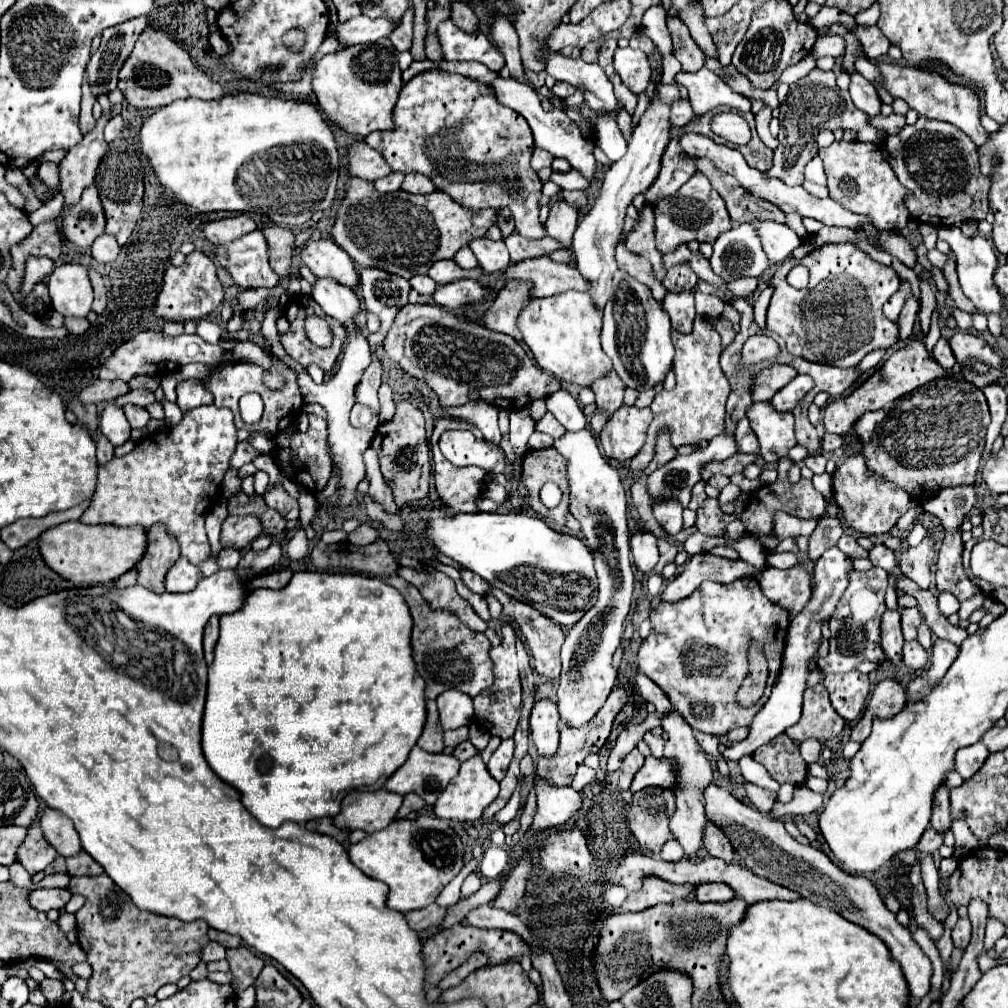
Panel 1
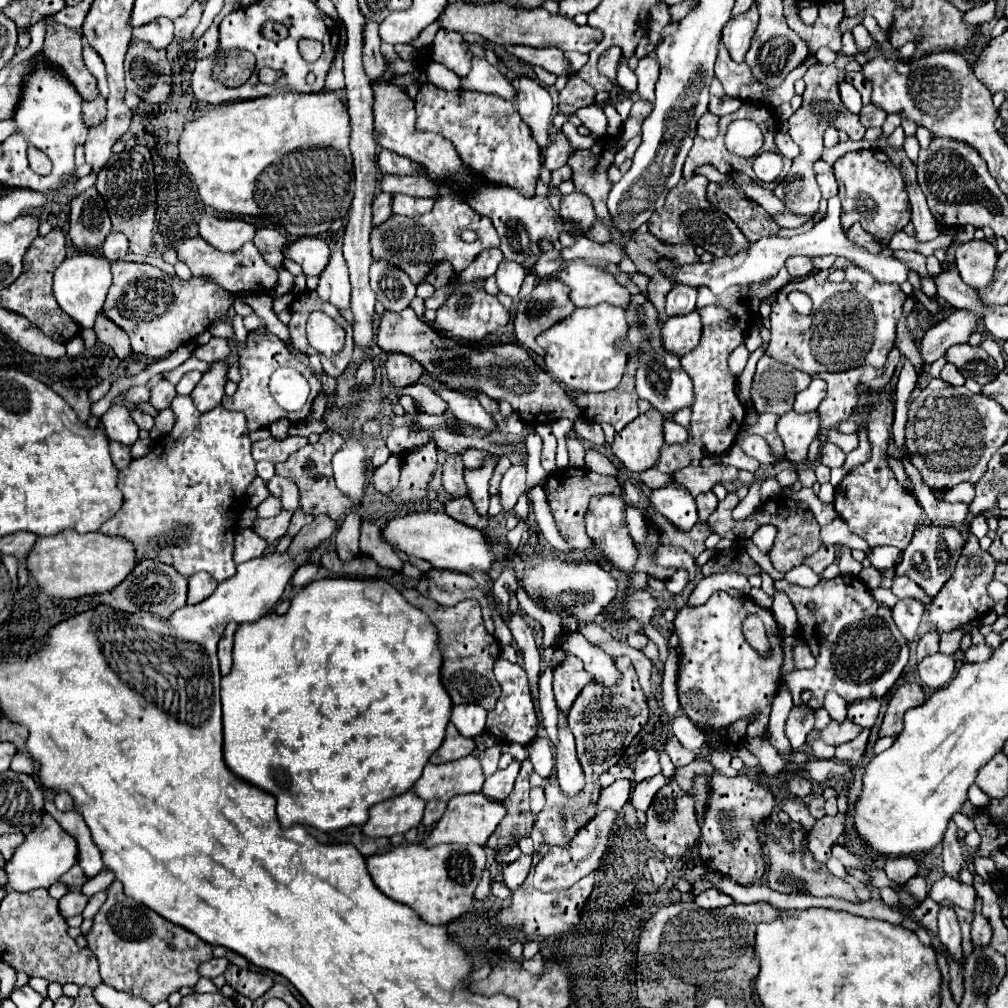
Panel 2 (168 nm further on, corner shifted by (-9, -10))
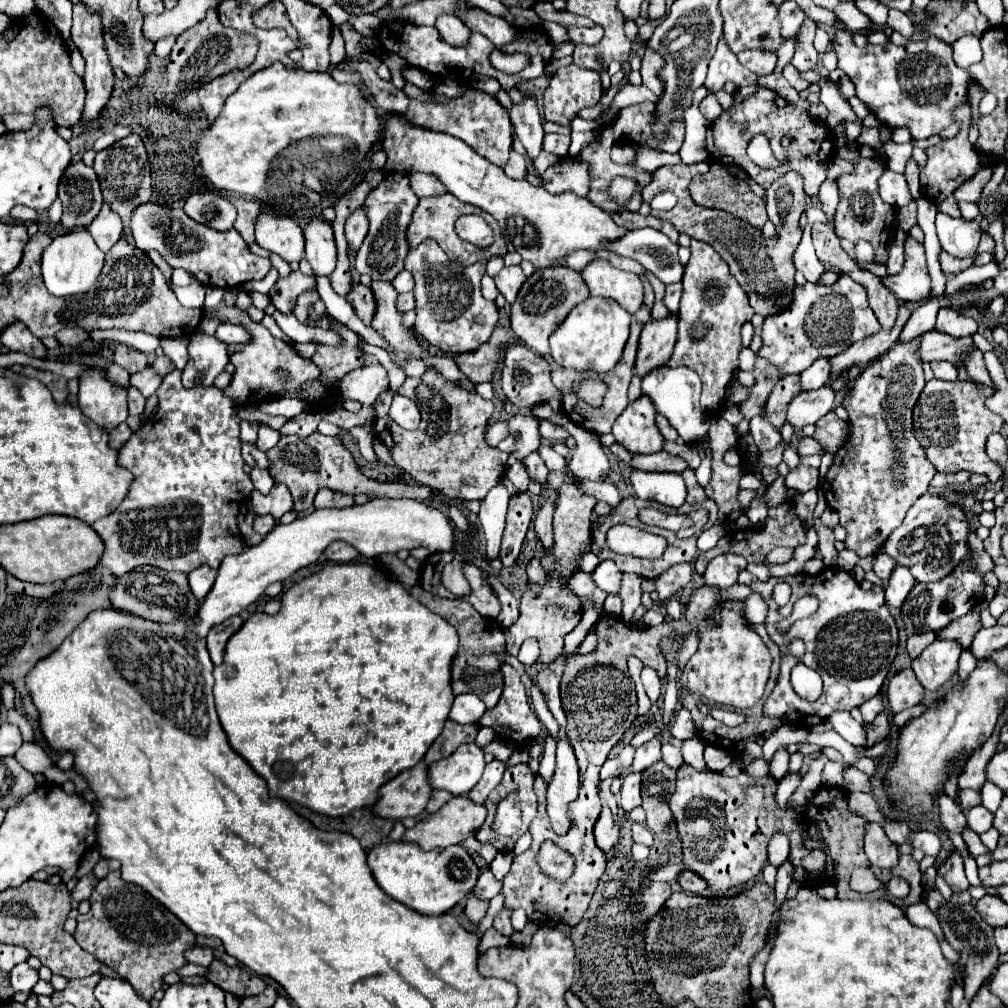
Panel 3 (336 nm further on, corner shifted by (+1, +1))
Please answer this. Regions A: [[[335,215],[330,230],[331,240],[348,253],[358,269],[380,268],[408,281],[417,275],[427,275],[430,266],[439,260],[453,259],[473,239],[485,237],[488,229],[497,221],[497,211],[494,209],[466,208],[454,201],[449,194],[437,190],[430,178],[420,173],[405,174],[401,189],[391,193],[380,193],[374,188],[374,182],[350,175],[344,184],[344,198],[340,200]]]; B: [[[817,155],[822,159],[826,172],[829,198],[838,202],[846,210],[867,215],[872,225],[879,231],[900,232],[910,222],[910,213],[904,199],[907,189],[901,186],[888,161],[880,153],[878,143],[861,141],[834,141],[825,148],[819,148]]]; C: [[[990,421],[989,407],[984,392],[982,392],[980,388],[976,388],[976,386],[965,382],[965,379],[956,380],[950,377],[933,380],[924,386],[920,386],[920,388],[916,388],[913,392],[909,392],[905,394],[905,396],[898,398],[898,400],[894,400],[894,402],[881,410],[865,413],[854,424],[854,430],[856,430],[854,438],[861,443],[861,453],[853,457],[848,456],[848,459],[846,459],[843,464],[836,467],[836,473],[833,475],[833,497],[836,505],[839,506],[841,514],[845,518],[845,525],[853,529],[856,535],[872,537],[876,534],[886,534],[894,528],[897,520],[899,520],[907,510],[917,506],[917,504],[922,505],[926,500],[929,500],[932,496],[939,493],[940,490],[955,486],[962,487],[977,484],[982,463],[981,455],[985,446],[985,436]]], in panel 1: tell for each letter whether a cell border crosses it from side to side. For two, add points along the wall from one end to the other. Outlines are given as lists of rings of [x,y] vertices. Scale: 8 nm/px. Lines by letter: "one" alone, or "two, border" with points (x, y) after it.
A: two, border (401, 189), (421, 194), (436, 191)
B: one
C: two, border (860, 453), (870, 470), (903, 489), (918, 503)

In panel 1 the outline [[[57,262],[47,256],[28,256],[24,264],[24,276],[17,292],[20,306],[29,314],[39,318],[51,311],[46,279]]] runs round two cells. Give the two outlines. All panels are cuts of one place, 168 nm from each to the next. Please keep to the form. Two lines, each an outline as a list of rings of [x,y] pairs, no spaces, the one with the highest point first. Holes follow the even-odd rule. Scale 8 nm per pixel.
[[[28,256],[24,264],[24,276],[19,291],[17,292],[18,300],[28,296],[32,292],[35,284],[46,281],[52,273],[57,262],[47,258],[47,256]]]
[[[46,281],[35,284],[32,292],[29,292],[28,296],[19,300],[19,304],[33,316],[41,318],[43,315],[47,315],[51,311],[51,302]]]

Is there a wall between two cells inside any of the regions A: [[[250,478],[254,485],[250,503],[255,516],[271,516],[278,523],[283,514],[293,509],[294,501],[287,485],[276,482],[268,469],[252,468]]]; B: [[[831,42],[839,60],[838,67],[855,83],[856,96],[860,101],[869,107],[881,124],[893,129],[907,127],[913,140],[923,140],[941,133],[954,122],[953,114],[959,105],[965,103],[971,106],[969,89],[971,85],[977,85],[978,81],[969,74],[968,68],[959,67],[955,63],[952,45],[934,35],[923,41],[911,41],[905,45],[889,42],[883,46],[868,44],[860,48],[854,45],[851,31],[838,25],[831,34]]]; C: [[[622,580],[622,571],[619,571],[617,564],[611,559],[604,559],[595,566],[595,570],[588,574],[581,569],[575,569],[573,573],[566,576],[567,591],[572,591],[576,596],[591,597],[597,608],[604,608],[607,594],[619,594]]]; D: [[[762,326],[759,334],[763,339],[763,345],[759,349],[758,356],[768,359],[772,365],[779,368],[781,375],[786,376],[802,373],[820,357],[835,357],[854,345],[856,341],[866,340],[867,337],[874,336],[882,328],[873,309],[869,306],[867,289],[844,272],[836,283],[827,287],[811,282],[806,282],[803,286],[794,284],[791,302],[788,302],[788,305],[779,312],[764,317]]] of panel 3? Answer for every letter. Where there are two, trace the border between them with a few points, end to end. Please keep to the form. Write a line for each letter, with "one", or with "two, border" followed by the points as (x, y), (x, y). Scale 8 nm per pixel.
A: two, border (275, 481), (272, 487), (264, 494), (254, 490)
B: one
C: two, border (590, 574), (589, 577), (592, 582), (606, 594)
D: one

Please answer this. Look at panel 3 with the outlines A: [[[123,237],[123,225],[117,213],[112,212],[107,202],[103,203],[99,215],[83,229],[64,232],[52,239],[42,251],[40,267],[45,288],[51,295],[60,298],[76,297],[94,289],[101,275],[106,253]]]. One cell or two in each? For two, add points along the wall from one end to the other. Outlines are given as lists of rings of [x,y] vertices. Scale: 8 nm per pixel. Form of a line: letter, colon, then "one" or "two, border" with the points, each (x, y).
A: two, border (87, 228), (94, 243), (105, 254)

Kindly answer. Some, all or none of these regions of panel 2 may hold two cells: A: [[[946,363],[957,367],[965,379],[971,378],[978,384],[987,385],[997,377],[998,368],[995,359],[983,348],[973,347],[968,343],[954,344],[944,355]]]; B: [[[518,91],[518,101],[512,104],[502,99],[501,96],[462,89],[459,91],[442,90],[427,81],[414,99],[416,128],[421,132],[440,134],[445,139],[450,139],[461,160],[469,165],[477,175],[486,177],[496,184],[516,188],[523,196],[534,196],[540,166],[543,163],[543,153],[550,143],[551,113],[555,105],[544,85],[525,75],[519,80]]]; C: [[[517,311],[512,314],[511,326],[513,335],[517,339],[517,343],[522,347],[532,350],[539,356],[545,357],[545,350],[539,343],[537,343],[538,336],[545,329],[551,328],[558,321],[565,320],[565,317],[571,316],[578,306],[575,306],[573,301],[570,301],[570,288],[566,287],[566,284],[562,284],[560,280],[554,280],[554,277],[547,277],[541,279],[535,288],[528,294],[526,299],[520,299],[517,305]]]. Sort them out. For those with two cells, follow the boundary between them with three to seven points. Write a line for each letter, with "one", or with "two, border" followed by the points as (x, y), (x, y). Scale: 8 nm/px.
A: one
B: two, border (515, 104), (516, 110), (528, 126), (532, 137), (542, 153)
C: one

